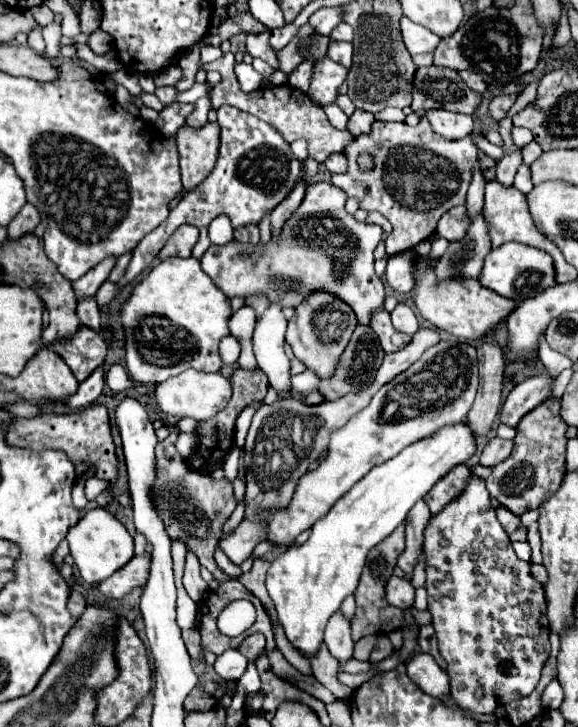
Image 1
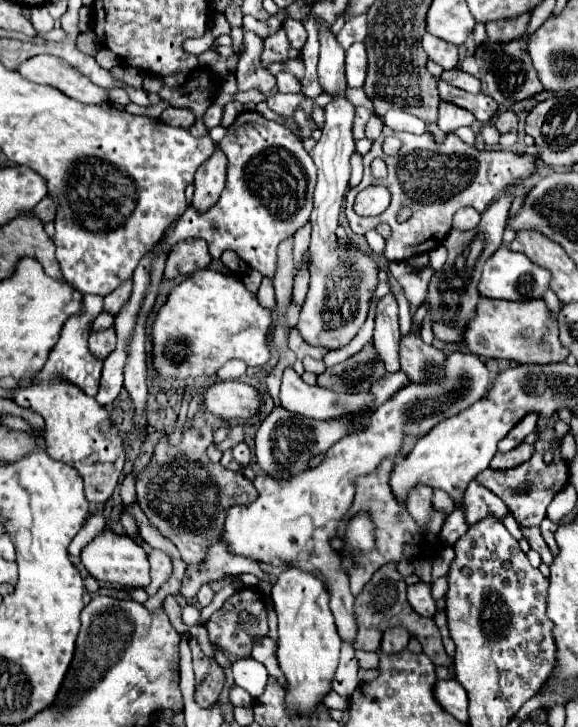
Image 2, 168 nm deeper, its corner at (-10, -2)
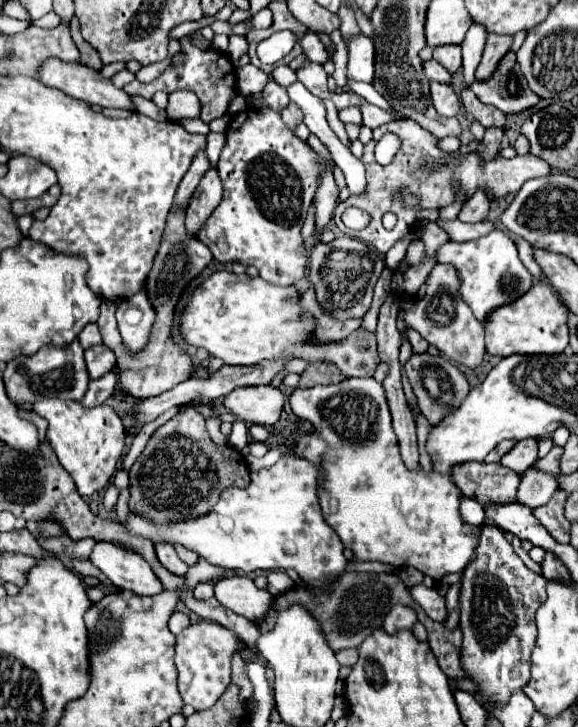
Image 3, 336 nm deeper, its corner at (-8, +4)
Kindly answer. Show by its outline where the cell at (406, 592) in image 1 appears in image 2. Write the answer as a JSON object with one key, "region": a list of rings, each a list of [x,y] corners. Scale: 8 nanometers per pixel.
{"region":[[[417,582],[407,586],[407,600],[419,616],[433,618],[435,614],[435,600],[431,598],[431,588],[425,582]]]}

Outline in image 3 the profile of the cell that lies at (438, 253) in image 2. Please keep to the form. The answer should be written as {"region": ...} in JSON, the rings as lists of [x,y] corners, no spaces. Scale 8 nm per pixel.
{"region":[[[499,230],[489,232],[487,236],[481,236],[473,242],[447,242],[439,248],[437,260],[443,264],[451,264],[457,270],[459,282],[461,282],[461,300],[473,310],[475,318],[485,324],[489,314],[497,310],[499,306],[511,304],[513,300],[521,298],[529,288],[533,276],[527,272],[527,268],[521,264],[517,256],[515,242]]]}

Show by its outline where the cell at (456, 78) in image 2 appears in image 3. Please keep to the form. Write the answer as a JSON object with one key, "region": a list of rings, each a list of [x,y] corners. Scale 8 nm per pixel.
{"region":[[[427,60],[423,62],[423,72],[429,80],[437,80],[437,82],[447,82],[451,84],[453,82],[453,76],[449,76],[449,72],[445,72],[445,68],[437,62],[437,60]]]}

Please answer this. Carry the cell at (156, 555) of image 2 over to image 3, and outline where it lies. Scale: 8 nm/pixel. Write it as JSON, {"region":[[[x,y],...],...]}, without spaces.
{"region":[[[157,544],[155,546],[155,550],[157,550],[157,554],[159,554],[159,562],[169,570],[169,572],[173,572],[173,574],[179,574],[179,576],[185,576],[185,572],[187,572],[187,564],[177,556],[177,552],[175,552],[175,548],[169,544]]]}

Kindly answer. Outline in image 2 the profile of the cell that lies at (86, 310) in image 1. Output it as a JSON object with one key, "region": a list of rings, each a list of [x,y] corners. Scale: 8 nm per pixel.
{"region":[[[113,328],[99,330],[99,332],[93,330],[89,336],[89,348],[91,352],[95,352],[97,358],[105,358],[115,348],[115,330]]]}

